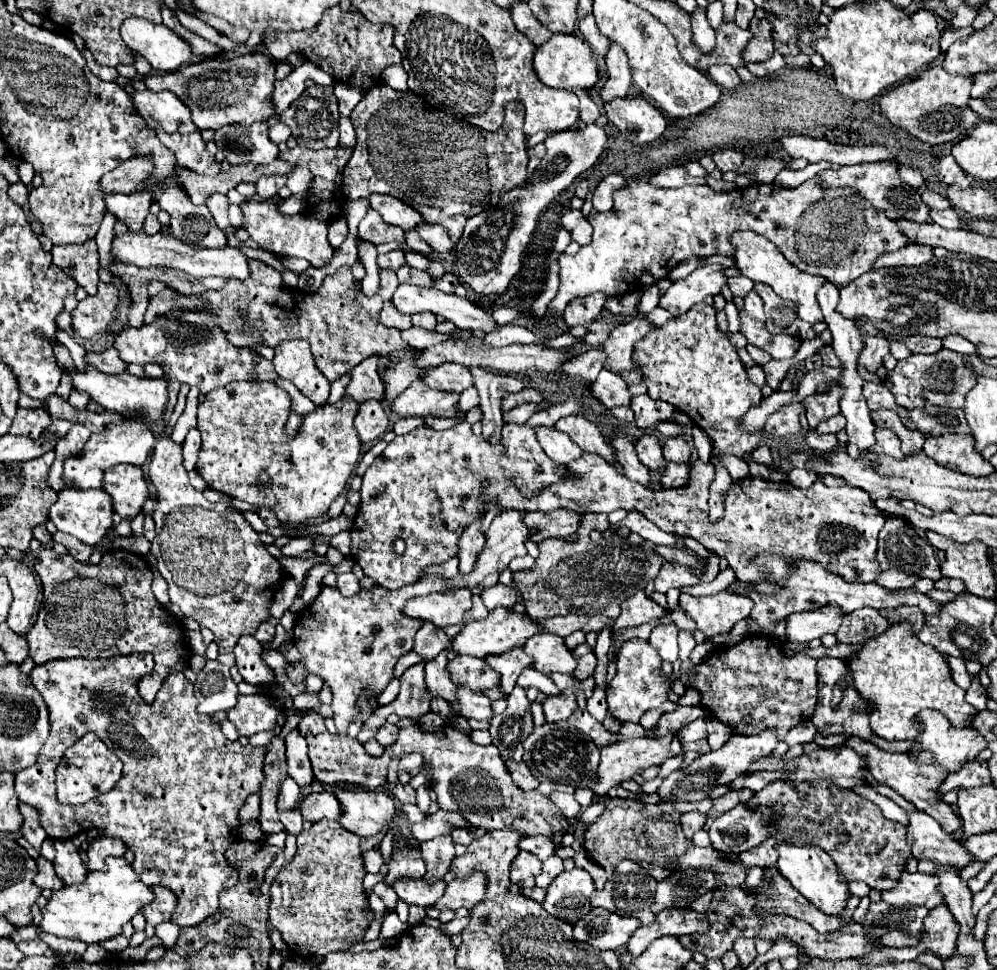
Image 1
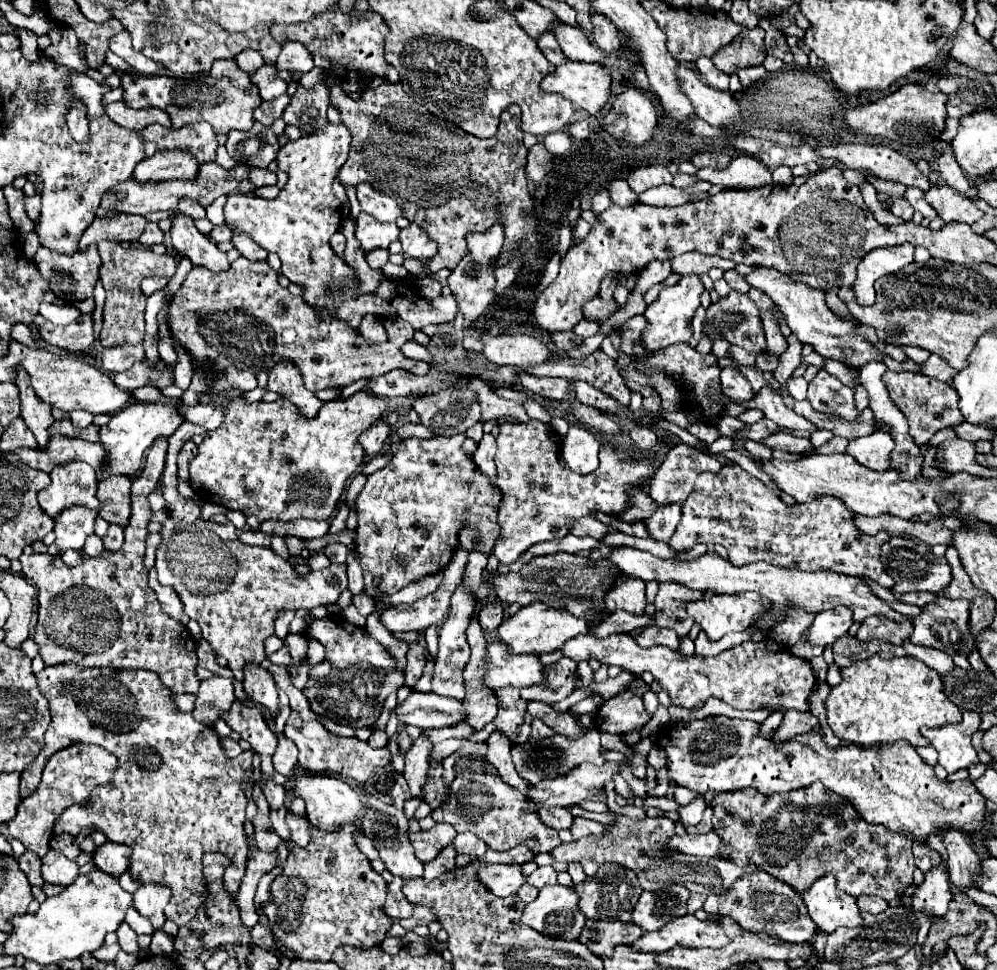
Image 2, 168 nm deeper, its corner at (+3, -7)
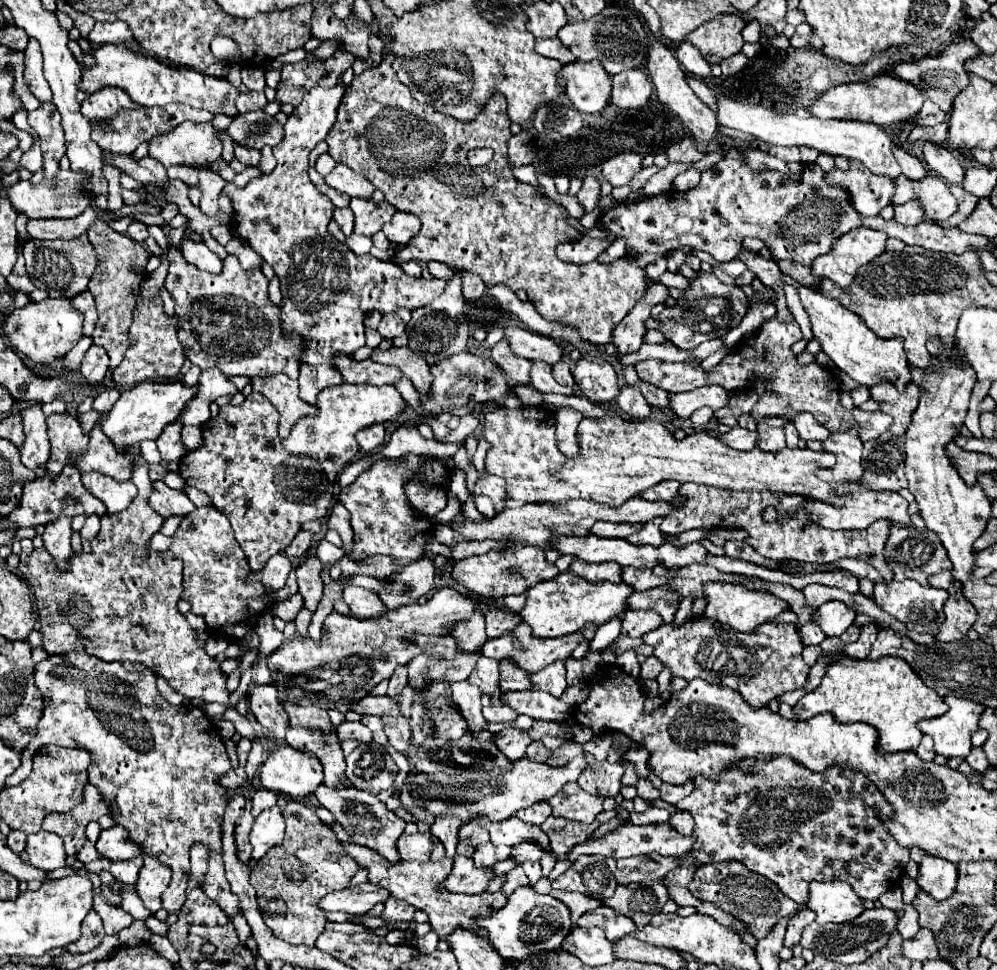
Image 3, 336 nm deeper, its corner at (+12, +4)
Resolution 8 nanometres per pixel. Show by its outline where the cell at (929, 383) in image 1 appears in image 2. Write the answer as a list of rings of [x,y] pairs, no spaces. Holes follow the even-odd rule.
[[[886,371],[884,373],[884,385],[890,391],[890,399],[894,401],[894,405],[904,413],[904,417],[908,419],[910,425],[910,435],[914,437],[914,441],[918,445],[924,445],[932,439],[932,435],[944,427],[950,425],[958,425],[964,421],[960,409],[958,409],[958,393],[942,383],[936,381],[928,375],[922,373],[894,373],[894,371]]]

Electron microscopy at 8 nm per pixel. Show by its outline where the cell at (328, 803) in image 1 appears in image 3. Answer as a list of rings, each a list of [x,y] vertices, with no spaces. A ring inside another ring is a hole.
[[[273,806],[273,808],[263,810],[257,816],[257,820],[253,824],[253,830],[249,834],[251,846],[253,846],[251,858],[253,860],[263,858],[269,848],[273,848],[279,842],[283,842],[283,834],[285,834],[285,822],[283,822],[281,808]]]

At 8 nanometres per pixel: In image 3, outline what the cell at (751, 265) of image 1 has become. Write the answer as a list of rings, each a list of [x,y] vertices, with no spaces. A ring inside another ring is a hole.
[[[799,288],[799,296],[811,318],[813,334],[821,342],[823,352],[837,364],[837,368],[849,374],[857,384],[871,388],[879,380],[889,380],[895,384],[899,392],[903,392],[907,384],[911,384],[911,368],[909,368],[909,360],[903,348],[903,340],[877,338],[871,330],[867,330],[865,322],[857,314],[841,306],[837,300],[825,298],[821,292]]]

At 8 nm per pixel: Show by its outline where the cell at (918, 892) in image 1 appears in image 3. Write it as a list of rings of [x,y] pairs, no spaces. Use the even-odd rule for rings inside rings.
[[[925,856],[919,864],[919,888],[929,892],[935,900],[945,900],[953,894],[957,884],[957,864],[951,864],[943,858]]]

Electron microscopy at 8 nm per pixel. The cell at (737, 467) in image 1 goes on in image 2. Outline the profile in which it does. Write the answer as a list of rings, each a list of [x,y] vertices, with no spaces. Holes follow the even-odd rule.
[[[678,443],[668,451],[662,465],[656,469],[650,483],[650,497],[660,505],[684,501],[692,491],[698,473],[716,471],[722,467],[724,463],[720,463],[718,459],[694,447]]]

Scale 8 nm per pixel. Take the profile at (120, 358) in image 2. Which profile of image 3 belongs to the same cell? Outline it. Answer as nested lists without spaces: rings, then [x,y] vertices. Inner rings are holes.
[[[93,344],[85,352],[85,356],[81,360],[81,366],[79,366],[83,382],[87,382],[87,386],[97,386],[99,382],[103,382],[107,366],[109,366],[109,358],[107,358],[105,350],[101,346]]]

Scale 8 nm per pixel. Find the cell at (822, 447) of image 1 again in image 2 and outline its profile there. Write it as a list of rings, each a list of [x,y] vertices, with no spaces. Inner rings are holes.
[[[776,433],[772,437],[768,437],[766,441],[762,441],[764,445],[768,445],[770,449],[780,449],[780,451],[788,451],[788,453],[810,453],[812,451],[812,443],[810,439],[800,439],[788,433]]]

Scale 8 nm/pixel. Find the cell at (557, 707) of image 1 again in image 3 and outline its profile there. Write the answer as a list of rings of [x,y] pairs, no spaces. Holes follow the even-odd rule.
[[[505,728],[503,732],[497,732],[493,738],[493,744],[497,746],[497,750],[509,758],[509,760],[517,760],[521,756],[525,756],[527,746],[531,744],[531,738],[525,734],[525,730],[519,728]]]

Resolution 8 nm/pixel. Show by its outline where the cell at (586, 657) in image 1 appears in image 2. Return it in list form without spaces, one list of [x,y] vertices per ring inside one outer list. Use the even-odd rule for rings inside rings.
[[[562,657],[554,665],[548,667],[546,679],[540,685],[532,685],[522,689],[522,697],[526,701],[542,701],[542,703],[554,703],[560,699],[566,699],[574,689],[574,679],[576,679],[576,667],[578,663],[572,661],[570,657]]]

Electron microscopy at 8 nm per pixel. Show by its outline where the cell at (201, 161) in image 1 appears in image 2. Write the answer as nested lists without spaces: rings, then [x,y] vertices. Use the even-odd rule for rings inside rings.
[[[208,123],[184,125],[182,129],[166,129],[162,125],[148,125],[142,131],[146,157],[160,149],[186,149],[194,153],[198,163],[216,161],[216,133]]]

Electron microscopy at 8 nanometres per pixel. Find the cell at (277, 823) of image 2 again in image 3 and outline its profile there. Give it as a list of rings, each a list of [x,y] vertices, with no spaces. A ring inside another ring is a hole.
[[[261,788],[261,790],[255,790],[255,794],[251,796],[251,802],[253,802],[251,814],[257,818],[263,810],[267,810],[267,808],[271,808],[271,806],[277,804],[277,794]]]

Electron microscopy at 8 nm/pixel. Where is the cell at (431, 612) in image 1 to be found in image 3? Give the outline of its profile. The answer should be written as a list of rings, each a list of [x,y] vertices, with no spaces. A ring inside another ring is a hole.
[[[351,584],[343,588],[343,602],[349,606],[355,618],[377,618],[387,612],[385,604],[379,600],[377,594]]]

